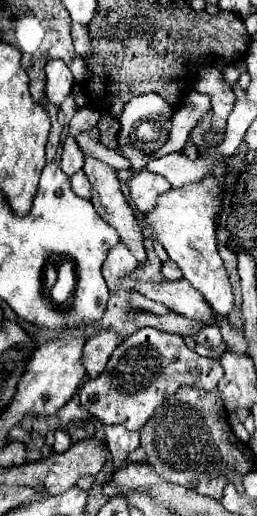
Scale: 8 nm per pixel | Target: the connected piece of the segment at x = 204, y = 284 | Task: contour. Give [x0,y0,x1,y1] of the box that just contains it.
[144,175,234,315]

